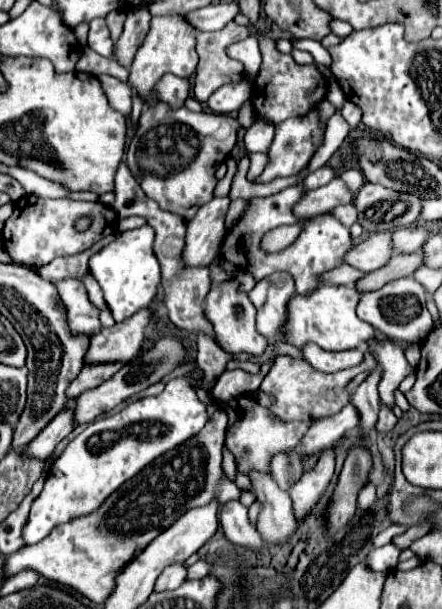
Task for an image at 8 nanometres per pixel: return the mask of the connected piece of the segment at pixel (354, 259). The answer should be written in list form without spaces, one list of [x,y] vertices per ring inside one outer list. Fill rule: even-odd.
[[[378,232],[372,234],[368,240],[358,244],[346,254],[346,264],[364,270],[364,272],[374,272],[392,258],[394,254],[394,244],[392,244],[392,232]]]

